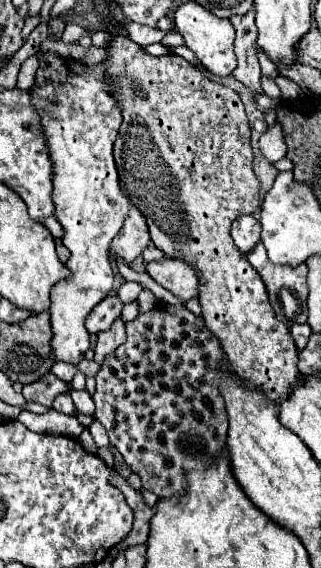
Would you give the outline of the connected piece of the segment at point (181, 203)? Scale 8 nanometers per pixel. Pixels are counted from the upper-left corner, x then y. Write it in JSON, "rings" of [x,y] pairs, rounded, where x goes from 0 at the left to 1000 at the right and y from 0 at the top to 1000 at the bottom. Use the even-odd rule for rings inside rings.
{"rings":[[[349,62],[349,76],[330,90],[343,104],[324,107],[324,114],[349,143],[361,143],[361,178],[374,178],[374,188],[386,192],[386,210],[355,248],[355,283],[374,333],[449,379],[474,428],[517,452],[567,456],[611,477],[636,569],[685,597],[729,660],[760,671],[766,681],[822,692],[835,706],[872,710],[872,702],[891,702],[910,692],[910,678],[928,667],[928,614],[903,579],[860,562],[810,484],[735,438],[717,417],[723,389],[754,379],[785,379],[810,361],[810,322],[785,305],[779,220],[760,185],[729,157],[648,139],[629,121],[598,118],[555,97],[461,97],[393,62]],[[411,146],[449,157],[455,174],[430,174],[417,167]]]}

